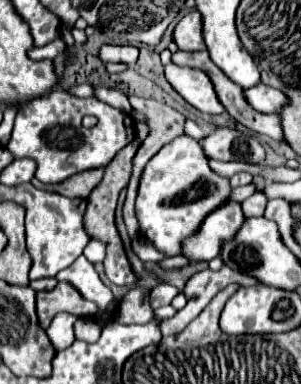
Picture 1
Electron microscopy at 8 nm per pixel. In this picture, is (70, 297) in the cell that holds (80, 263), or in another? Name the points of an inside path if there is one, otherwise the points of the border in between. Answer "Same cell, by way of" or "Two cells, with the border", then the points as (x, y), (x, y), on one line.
Two cells, with the border (59, 281), (68, 281), (76, 287), (85, 299), (91, 300), (97, 306), (99, 312)

